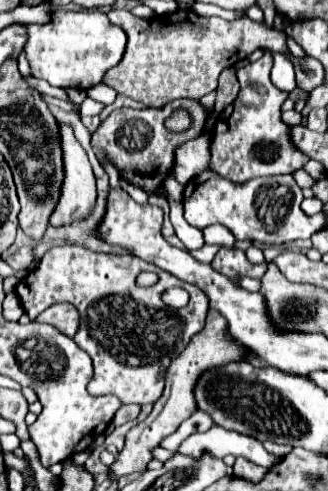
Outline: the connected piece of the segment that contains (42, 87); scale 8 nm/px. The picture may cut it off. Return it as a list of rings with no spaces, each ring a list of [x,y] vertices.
[[[23,76],[23,80],[25,80],[25,84],[27,84],[31,90],[39,92],[41,96],[55,96],[55,98],[61,98],[61,100],[67,100],[67,102],[69,102],[69,98],[63,94],[61,88],[47,86],[47,82],[43,82],[43,80],[35,78],[35,76]]]

